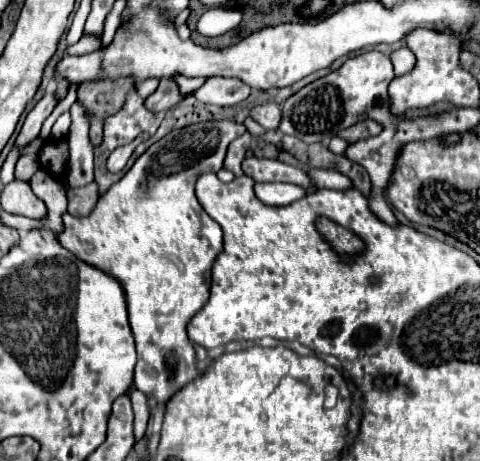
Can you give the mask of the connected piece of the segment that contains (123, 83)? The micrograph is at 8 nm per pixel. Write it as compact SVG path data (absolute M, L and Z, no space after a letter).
M103 80L103 82L81 82L77 86L77 100L89 114L89 138L97 146L103 136L105 118L121 110L127 94L131 92L131 80Z

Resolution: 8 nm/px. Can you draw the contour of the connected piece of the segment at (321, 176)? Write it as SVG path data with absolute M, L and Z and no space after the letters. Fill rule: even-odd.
M311 169L308 174L315 186L319 186L319 188L329 188L329 190L353 188L353 184L347 176L343 176L343 174L339 174L338 171L333 169Z

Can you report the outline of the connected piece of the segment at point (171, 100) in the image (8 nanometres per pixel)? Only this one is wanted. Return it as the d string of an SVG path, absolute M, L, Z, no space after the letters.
M161 80L155 94L145 100L145 108L151 112L165 112L181 102L181 92L175 80Z

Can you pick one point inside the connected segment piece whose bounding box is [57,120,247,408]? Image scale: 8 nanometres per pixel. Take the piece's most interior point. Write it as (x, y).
(148, 230)

